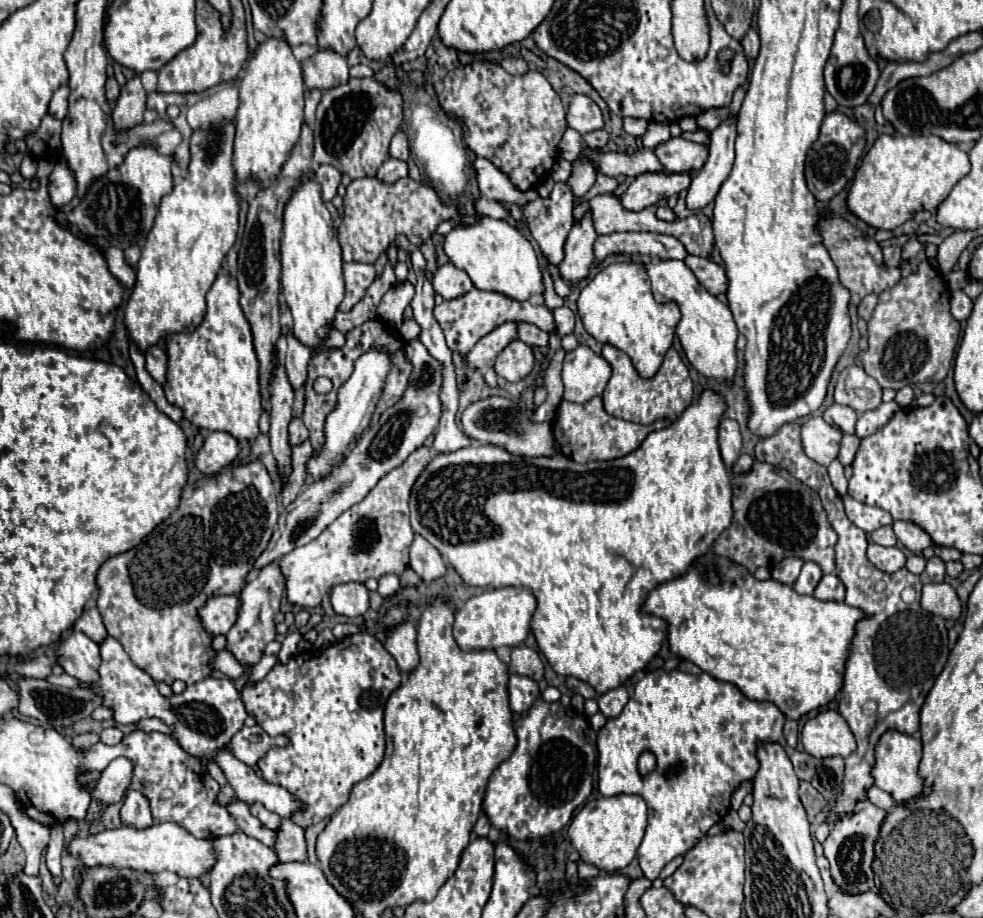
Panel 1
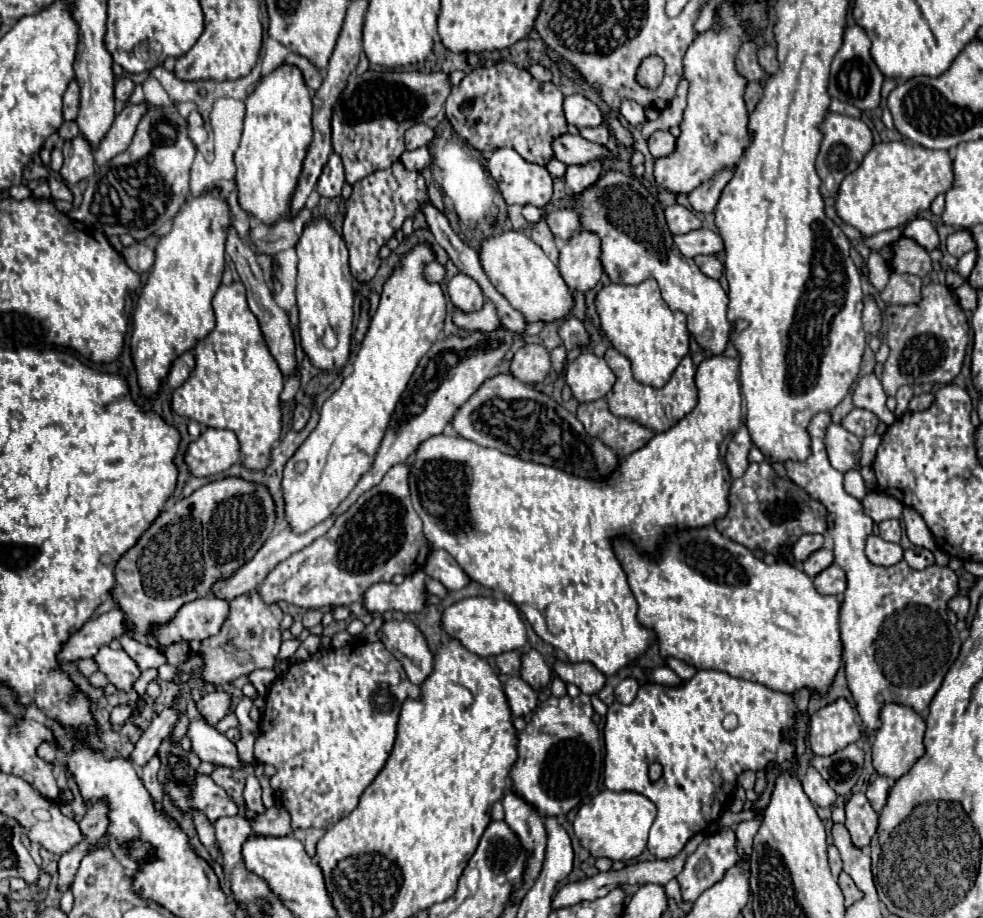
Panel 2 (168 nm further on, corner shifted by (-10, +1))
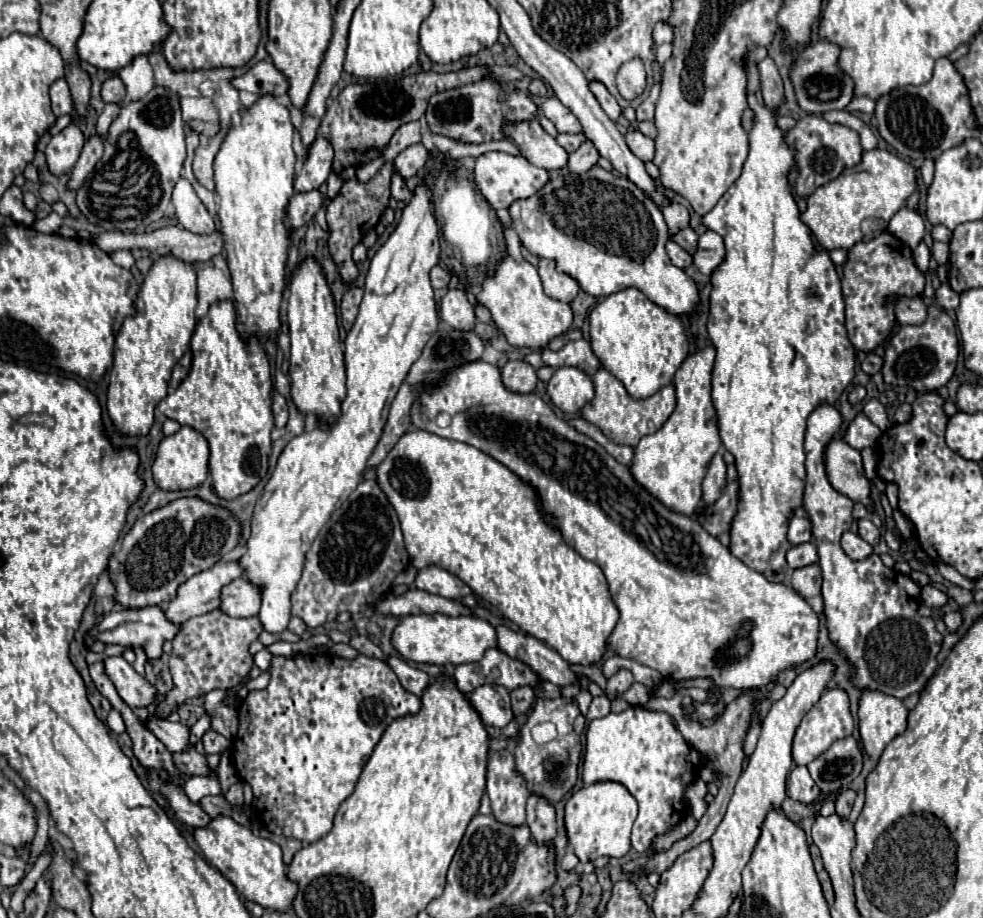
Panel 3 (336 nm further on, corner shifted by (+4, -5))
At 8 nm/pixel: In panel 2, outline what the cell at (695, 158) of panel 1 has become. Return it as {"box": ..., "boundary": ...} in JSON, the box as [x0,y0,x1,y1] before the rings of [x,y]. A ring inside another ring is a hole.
{"box":[648,130,676,158],"boundary":[[[656,130],[656,132],[648,138],[648,148],[650,148],[650,154],[652,154],[654,158],[668,156],[668,152],[672,152],[674,146],[676,146],[676,138],[674,138],[668,130]]]}

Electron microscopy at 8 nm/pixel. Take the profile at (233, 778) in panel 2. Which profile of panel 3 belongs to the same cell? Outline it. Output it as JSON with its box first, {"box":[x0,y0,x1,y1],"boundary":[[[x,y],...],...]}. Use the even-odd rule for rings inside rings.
{"box":[172,748,212,774],"boundary":[[[190,748],[186,752],[180,752],[180,754],[172,754],[172,760],[174,760],[174,766],[182,772],[182,774],[212,774],[212,768],[208,766],[208,760],[206,760],[206,754],[200,754],[196,752],[196,748]]]}

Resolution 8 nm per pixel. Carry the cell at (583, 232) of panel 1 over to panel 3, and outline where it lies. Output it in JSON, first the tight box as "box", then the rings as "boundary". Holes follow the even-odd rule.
{"box":[538,258,580,302],"boundary":[[[542,258],[538,264],[538,272],[540,272],[540,280],[544,286],[544,292],[560,302],[570,302],[576,298],[580,286],[574,278],[570,278],[568,274],[562,274],[556,270],[556,262]]]}

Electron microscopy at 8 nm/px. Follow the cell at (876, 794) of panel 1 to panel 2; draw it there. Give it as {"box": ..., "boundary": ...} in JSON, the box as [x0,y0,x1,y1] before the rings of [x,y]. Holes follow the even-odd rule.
{"box":[866,776,890,812],"boundary":[[[880,776],[876,782],[872,782],[868,786],[866,796],[868,796],[868,800],[870,800],[870,804],[876,812],[880,812],[884,808],[886,798],[888,798],[888,790],[890,790],[890,780],[884,778],[884,776]]]}

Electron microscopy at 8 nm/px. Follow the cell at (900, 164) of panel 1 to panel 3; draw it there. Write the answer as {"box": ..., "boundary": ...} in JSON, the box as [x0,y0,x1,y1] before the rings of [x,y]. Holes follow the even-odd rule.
{"box":[802,148,918,250],"boundary":[[[884,148],[868,150],[862,154],[860,164],[856,164],[854,168],[846,168],[838,178],[820,186],[808,198],[808,208],[802,214],[802,220],[806,226],[810,226],[812,234],[826,250],[848,250],[856,242],[874,238],[886,230],[890,218],[902,206],[906,206],[906,200],[916,190],[916,176],[918,170],[900,156]],[[864,220],[874,220],[868,224],[868,230],[864,230],[862,226]]]}

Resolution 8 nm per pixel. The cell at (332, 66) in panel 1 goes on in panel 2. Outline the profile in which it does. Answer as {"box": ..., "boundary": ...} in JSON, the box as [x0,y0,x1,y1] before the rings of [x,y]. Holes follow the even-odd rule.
{"box":[282,54,322,92],"boundary":[[[288,54],[288,56],[284,58],[284,62],[282,62],[282,64],[296,66],[296,68],[302,72],[302,76],[304,76],[304,82],[306,82],[308,90],[316,92],[316,90],[320,88],[320,84],[322,84],[322,74],[320,74],[320,70],[318,70],[318,68],[316,68],[310,60],[306,60],[304,56],[298,56],[298,54]]]}

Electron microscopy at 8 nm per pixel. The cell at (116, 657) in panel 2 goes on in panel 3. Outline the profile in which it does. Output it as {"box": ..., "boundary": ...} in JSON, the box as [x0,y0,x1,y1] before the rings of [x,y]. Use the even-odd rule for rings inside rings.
{"box":[104,656,156,706],"boundary":[[[122,656],[104,658],[104,666],[106,666],[106,676],[112,680],[118,696],[126,704],[148,706],[154,700],[156,696],[154,686],[146,678],[136,674],[136,670]]]}

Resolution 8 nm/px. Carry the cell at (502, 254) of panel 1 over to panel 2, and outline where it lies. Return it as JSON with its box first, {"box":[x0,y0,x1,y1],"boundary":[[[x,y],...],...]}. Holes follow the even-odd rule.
{"box":[480,230,574,324],"boundary":[[[506,230],[500,236],[484,240],[480,250],[480,262],[494,288],[512,304],[514,310],[522,312],[524,320],[550,324],[570,316],[574,308],[572,292],[562,280],[558,268],[528,236]]]}

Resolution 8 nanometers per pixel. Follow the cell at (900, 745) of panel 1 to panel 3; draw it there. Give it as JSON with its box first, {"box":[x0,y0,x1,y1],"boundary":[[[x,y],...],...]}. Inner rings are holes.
{"box":[858,690,908,760],"boundary":[[[866,690],[860,696],[858,708],[858,730],[864,752],[878,760],[886,744],[906,730],[908,710],[902,700],[884,692]]]}

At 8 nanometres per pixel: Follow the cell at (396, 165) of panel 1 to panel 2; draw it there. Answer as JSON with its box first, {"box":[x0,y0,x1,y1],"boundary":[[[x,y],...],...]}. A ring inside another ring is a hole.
{"box":[400,146,432,172],"boundary":[[[422,146],[422,148],[416,148],[416,150],[412,150],[412,152],[404,152],[404,154],[400,156],[400,162],[402,162],[408,170],[422,172],[424,168],[428,168],[428,166],[430,166],[432,158],[430,158],[428,148],[426,148],[426,146]]]}

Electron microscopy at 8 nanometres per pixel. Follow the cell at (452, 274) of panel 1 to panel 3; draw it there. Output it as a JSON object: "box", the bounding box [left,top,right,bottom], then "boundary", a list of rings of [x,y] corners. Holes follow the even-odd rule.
{"box":[440,288,474,330],"boundary":[[[450,288],[440,302],[440,318],[446,326],[454,330],[474,328],[474,308],[466,300],[466,294],[458,288]]]}

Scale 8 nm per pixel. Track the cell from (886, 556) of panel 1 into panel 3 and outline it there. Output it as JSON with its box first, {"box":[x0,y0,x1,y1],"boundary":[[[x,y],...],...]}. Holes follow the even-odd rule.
{"box":[842,532,872,560],"boundary":[[[846,532],[842,536],[842,548],[848,554],[848,558],[852,560],[866,560],[872,554],[872,546],[854,532]]]}

